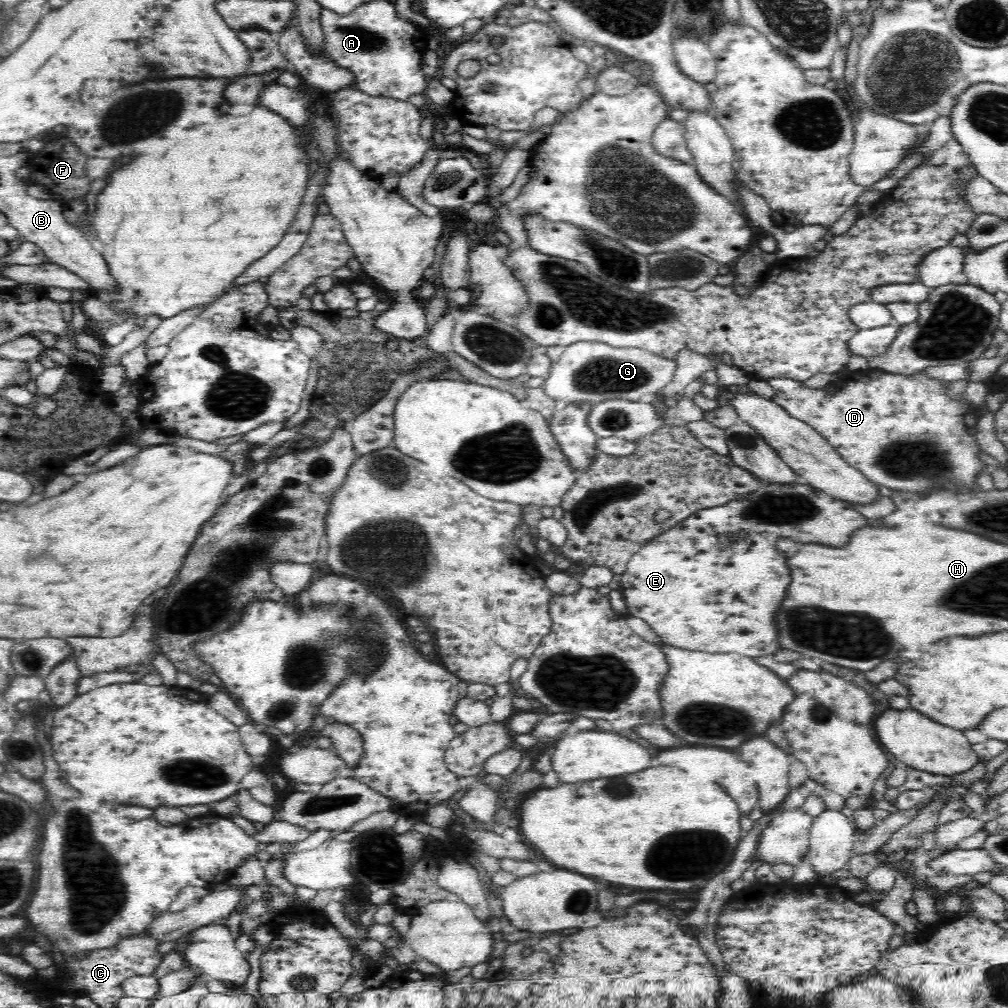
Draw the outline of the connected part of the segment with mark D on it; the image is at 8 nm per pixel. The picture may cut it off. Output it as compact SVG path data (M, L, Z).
M885 372L885 374L880 374L880 378L870 378L870 380L834 381L823 388L818 388L818 390L814 390L814 388L798 388L794 392L778 392L774 402L784 407L788 414L792 415L792 418L808 423L814 430L822 434L850 466L860 470L868 480L872 480L876 484L882 484L882 486L892 488L892 490L910 490L910 492L924 492L924 490L930 490L934 486L948 486L948 484L954 484L954 482L972 482L972 487L976 487L976 477L982 468L985 467L983 461L985 455L974 440L974 435L977 432L977 406L971 404L966 396L962 400L952 400L947 394L943 393L945 384L948 384L948 382L926 377L926 375L902 376L902 374Z

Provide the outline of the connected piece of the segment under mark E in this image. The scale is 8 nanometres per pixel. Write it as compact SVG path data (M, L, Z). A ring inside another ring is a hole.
M763 483L756 492L724 506L691 514L666 534L640 546L621 574L618 587L627 606L627 615L645 620L662 642L673 647L710 654L738 653L752 658L775 654L781 646L780 630L774 626L774 612L790 584L786 558L776 550L776 542L786 536L794 542L844 546L854 530L868 526L868 520L854 509L852 503L834 498L812 485L767 484Z

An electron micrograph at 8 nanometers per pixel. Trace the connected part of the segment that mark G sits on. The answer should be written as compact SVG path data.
M580 341L565 346L542 389L562 404L590 402L596 404L612 399L648 400L668 382L672 382L675 361L639 348L618 348L604 342Z

